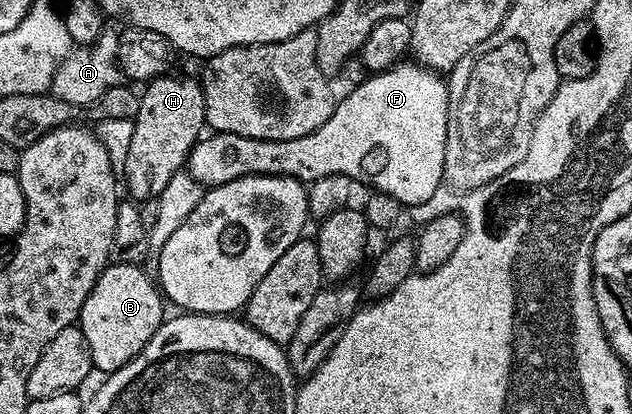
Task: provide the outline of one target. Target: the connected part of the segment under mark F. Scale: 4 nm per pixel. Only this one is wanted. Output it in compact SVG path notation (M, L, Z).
M401 63L395 65L393 69L387 69L385 73L378 73L368 76L361 85L349 88L349 93L337 100L336 109L330 115L330 119L326 119L326 123L322 123L322 127L318 127L318 131L310 131L310 135L302 135L302 139L290 139L289 141L279 141L278 139L250 139L242 135L234 135L233 133L217 133L201 136L196 145L188 153L186 162L186 171L194 179L198 179L200 184L205 187L215 187L217 185L225 185L234 179L242 179L243 177L294 177L298 181L311 183L322 179L322 175L346 175L354 183L360 181L364 185L369 185L369 190L385 193L394 199L400 201L401 206L419 207L422 203L433 200L437 196L436 188L442 185L444 181L444 164L446 163L446 127L448 126L448 83L441 74L434 73L430 69L425 69L423 65L415 63Z

